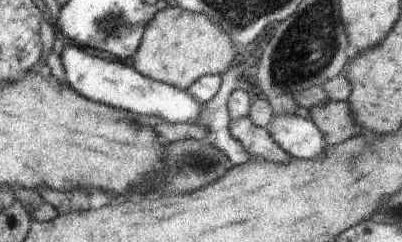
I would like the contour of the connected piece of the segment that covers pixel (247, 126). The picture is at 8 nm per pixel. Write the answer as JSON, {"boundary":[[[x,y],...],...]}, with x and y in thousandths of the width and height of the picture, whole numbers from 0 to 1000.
{"boundary":[[[619,479],[572,496],[572,545],[629,653],[699,674],[724,649],[684,591],[664,529],[639,521]]]}

